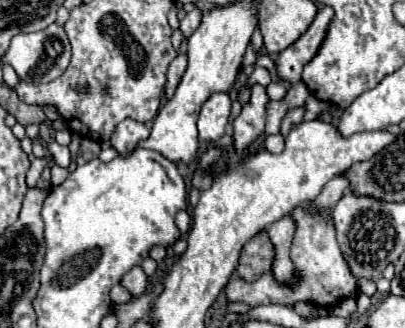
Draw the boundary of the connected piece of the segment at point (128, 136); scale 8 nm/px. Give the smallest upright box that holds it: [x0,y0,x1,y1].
[111,119,149,153]

